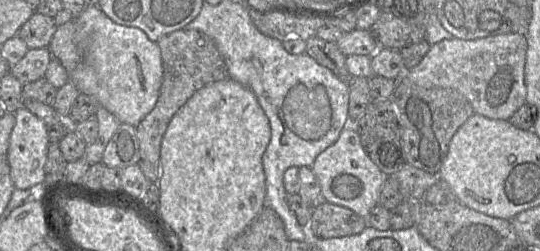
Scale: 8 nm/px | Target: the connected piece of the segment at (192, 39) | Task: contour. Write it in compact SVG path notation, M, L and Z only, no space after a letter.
M195 29L171 32L157 42L163 65L163 78L155 107L135 127L139 141L138 166L151 183L160 177L160 147L167 127L177 111L199 89L228 77L225 61L215 42L205 33Z

